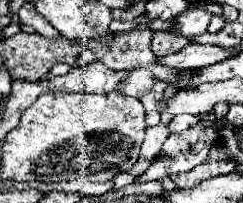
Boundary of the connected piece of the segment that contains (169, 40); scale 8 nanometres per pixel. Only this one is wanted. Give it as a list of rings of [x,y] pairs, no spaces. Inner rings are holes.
[[[158,31],[152,37],[152,51],[156,57],[166,57],[166,53],[178,53],[186,45],[188,41],[184,37],[176,37],[166,31]]]

